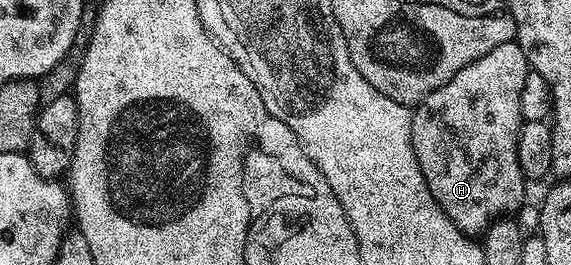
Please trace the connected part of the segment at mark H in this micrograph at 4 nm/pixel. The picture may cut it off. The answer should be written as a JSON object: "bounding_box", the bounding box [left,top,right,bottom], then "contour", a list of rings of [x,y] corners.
{"bounding_box":[412,40,530,234],"contour":[[[516,40],[507,41],[502,43],[502,47],[494,47],[494,51],[486,51],[486,55],[482,55],[482,59],[474,59],[474,63],[462,67],[462,71],[458,71],[454,75],[454,79],[450,79],[450,83],[438,87],[438,91],[430,91],[430,95],[422,98],[419,105],[412,109],[412,150],[418,159],[418,167],[422,167],[426,187],[430,187],[430,195],[434,195],[438,207],[442,207],[442,211],[446,211],[446,215],[452,220],[454,227],[458,227],[464,234],[483,234],[484,230],[489,225],[493,225],[495,221],[512,215],[512,212],[524,201],[526,182],[522,175],[522,167],[518,163],[518,135],[524,121],[520,110],[522,83],[526,83],[526,75],[529,71],[530,66],[520,44]]]}

